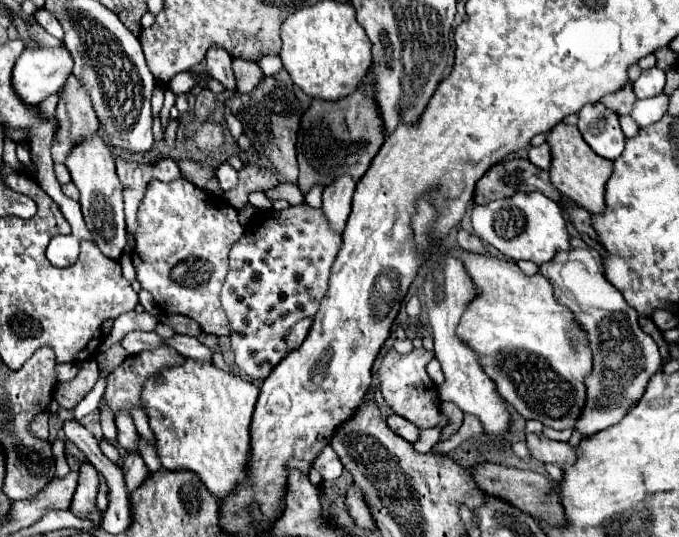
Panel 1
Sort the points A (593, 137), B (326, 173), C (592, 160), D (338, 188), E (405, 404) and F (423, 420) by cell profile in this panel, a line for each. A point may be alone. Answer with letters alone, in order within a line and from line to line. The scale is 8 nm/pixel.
A
B
C
D
E F

